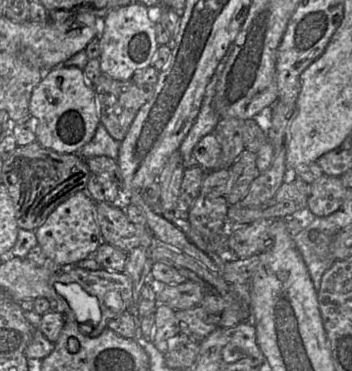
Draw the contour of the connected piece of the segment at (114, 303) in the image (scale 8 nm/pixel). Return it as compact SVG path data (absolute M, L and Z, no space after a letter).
M63 265L63 266L61 266L59 269L60 269L60 270L59 270L58 272L54 272L54 273L52 274L51 278L50 278L50 288L51 288L51 298L52 298L52 300L49 301L49 302L50 302L50 304L51 304L51 311L60 312L60 313L64 316L65 322L66 322L67 319L68 319L68 315L67 315L67 314L68 314L68 312L70 311L70 306L69 306L67 300L65 299L65 297L63 297L63 296L60 295L59 293L57 293L57 291L56 291L56 289L55 289L55 282L58 282L58 281L61 282L61 283L66 283L66 284L67 284L67 283L76 282L76 283L78 283L87 293L89 293L89 294L91 294L91 295L93 295L93 296L95 296L95 297L97 298L97 300L98 300L98 302L99 302L100 312L101 312L101 314L103 314L103 316L101 315L100 321L97 323L97 325L96 325L95 327L89 326L92 322L87 322L86 324L82 324L82 325L81 325L82 330L85 331L85 332L88 332L87 330L89 330L89 329L96 328L96 327L100 324L102 318L107 318L107 319L108 319L108 318L115 318L115 317L119 316L121 313L123 313L124 311L128 310L128 308L129 308L129 306L130 306L130 304L131 304L131 302L132 302L132 281L131 281L130 277L129 277L126 273L124 273L124 272L116 272L116 271L108 271L108 270L105 270L105 269L89 270L89 269L84 269L84 268L75 266L75 265Z

